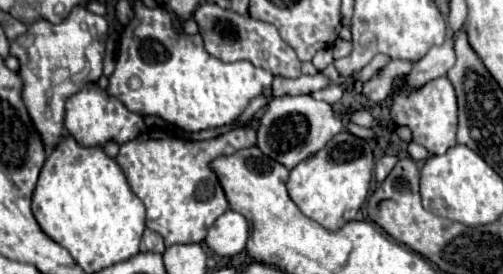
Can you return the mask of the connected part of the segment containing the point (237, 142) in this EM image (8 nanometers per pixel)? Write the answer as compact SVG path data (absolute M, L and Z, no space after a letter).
M252 120L248 126L240 126L206 142L164 136L148 140L136 138L128 144L122 144L116 162L122 166L128 184L146 206L146 226L158 232L166 246L202 242L216 218L230 208L210 164L218 156L228 156L242 148L256 146L258 126L260 120Z

